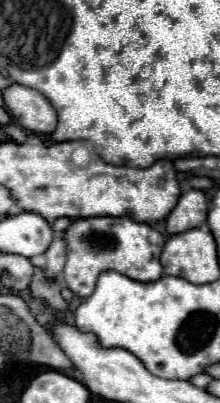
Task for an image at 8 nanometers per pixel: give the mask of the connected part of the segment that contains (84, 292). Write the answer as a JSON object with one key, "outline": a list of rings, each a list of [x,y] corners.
{"outline":[[[96,216],[78,218],[64,232],[66,240],[66,266],[64,280],[68,288],[80,296],[88,298],[94,292],[98,276],[106,270],[120,272],[138,282],[156,282],[162,278],[160,255],[165,243],[164,236],[149,224],[134,222],[132,218],[120,216]]]}

